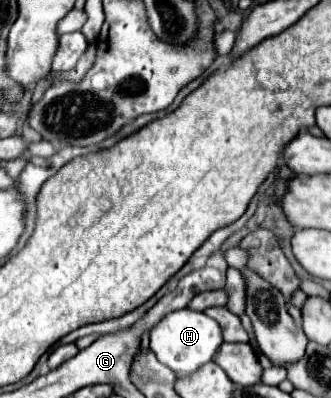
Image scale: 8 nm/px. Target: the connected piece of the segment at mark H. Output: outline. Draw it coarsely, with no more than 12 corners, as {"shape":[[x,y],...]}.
{"shape":[[188,307],[150,331],[150,349],[178,377],[208,363],[220,325]]}

